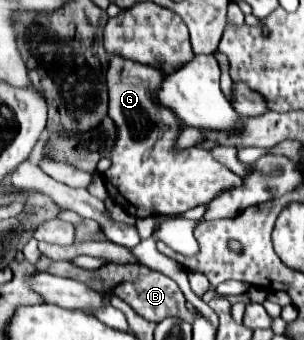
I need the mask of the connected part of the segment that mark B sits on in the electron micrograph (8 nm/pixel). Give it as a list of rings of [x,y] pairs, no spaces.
[[[41,257],[41,261],[37,263],[37,269],[47,271],[51,275],[59,275],[59,277],[71,277],[79,283],[101,283],[105,293],[123,299],[125,303],[129,303],[135,309],[137,315],[141,315],[143,319],[153,321],[153,323],[161,323],[167,317],[177,317],[177,319],[191,323],[191,317],[193,317],[185,307],[186,299],[181,293],[179,285],[171,277],[167,277],[159,271],[153,271],[149,267],[137,265],[137,263],[109,263],[109,265],[103,265],[101,269],[89,271],[89,269],[77,267],[71,261],[53,261],[49,257]]]

